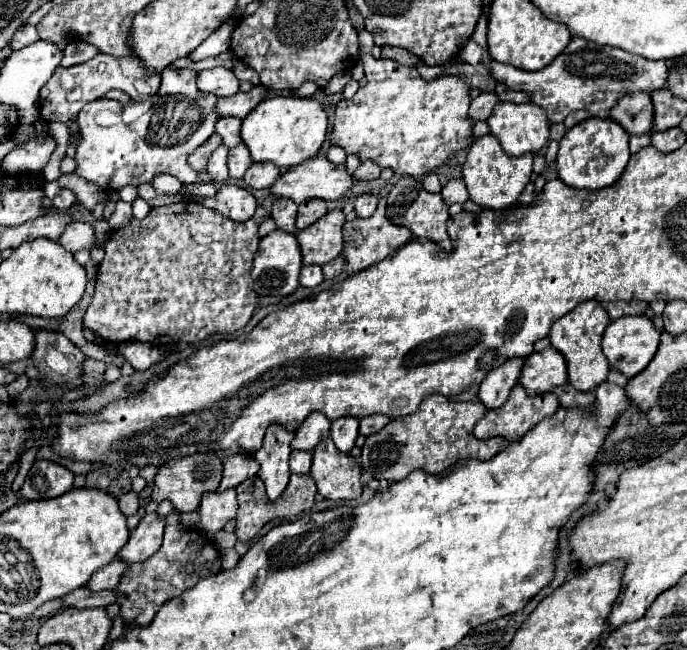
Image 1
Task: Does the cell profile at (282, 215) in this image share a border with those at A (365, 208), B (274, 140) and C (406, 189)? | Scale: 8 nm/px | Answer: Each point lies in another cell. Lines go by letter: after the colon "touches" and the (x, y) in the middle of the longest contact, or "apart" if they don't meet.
A: apart
B: apart
C: apart

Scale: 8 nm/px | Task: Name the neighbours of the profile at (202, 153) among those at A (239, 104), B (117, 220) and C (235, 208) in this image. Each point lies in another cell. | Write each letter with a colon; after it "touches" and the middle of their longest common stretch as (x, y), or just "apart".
A: apart
B: apart
C: apart

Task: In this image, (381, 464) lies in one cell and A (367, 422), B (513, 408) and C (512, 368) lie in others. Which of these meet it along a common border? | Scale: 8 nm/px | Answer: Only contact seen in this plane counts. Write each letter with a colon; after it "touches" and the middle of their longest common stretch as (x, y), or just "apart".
A: touches (380, 429)
B: touches (486, 438)
C: touches (483, 403)

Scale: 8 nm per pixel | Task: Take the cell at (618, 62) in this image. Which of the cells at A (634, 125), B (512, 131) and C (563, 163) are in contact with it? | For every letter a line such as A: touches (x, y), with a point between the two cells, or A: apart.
A: touches (625, 96)
B: touches (543, 109)
C: touches (599, 117)

